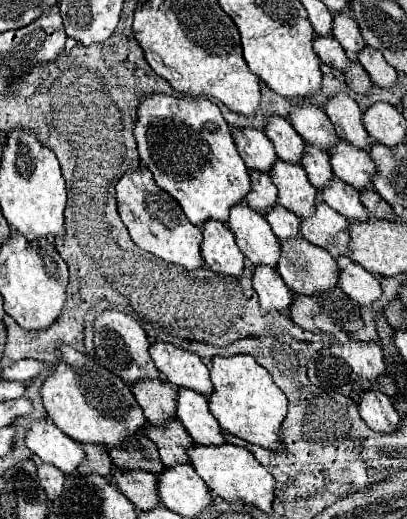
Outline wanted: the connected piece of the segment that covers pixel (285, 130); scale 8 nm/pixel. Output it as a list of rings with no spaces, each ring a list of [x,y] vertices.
[[[280,116],[270,118],[264,134],[274,144],[276,154],[278,154],[280,160],[290,162],[290,164],[300,164],[302,162],[304,142],[302,142],[302,138],[296,134],[294,126],[290,126],[290,122],[286,118],[280,118]]]

